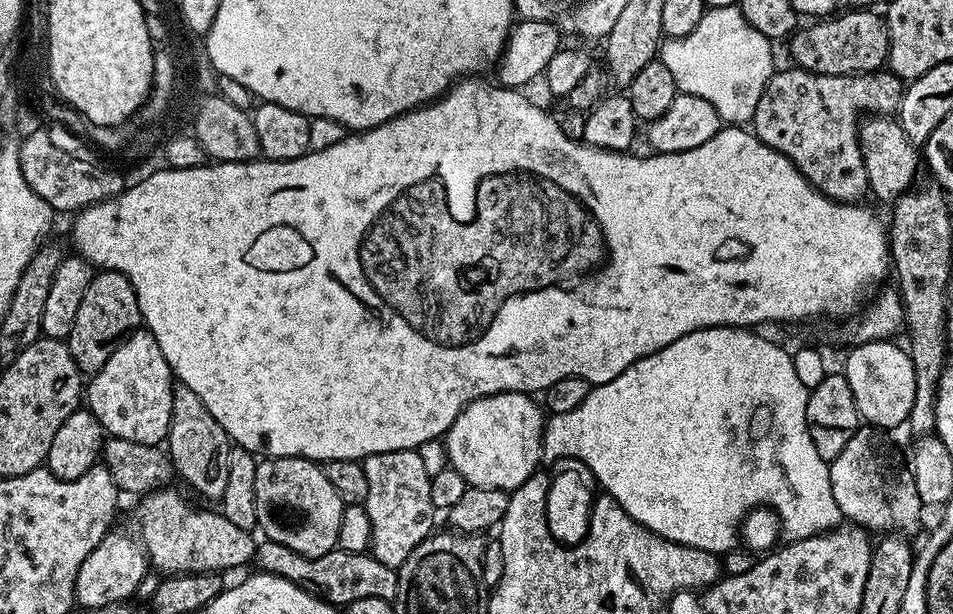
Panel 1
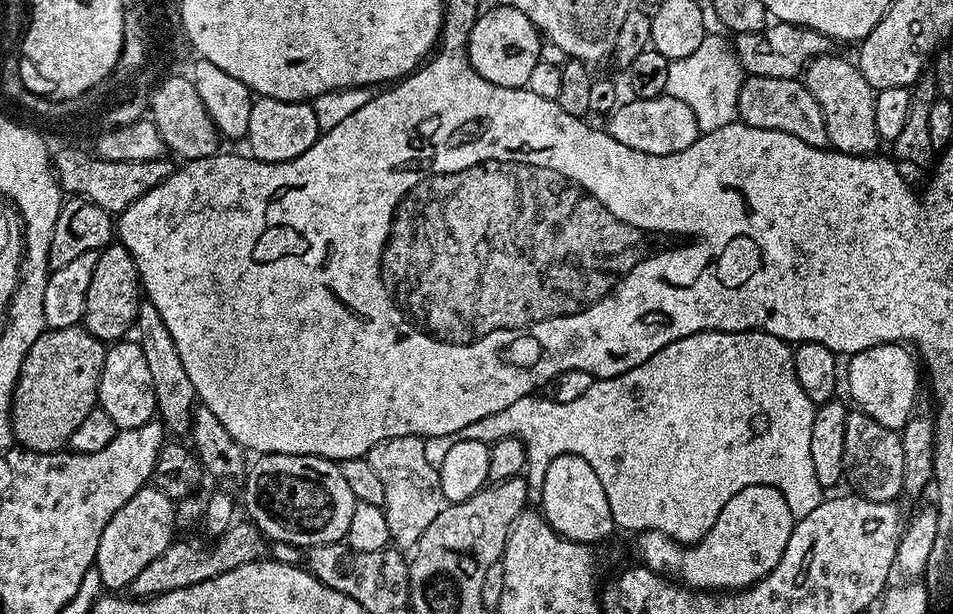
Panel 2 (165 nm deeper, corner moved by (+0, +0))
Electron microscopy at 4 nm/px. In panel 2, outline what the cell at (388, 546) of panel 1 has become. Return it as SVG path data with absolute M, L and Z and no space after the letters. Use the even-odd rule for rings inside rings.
M403 436L402 438L385 438L368 451L367 460L370 466L374 466L378 473L378 479L382 482L382 490L386 490L386 498L382 505L386 514L386 523L390 526L392 544L397 549L408 550L419 542L422 534L426 534L426 526L438 518L438 514L446 507L446 501L442 494L442 482L437 468L426 462L426 446L419 436Z

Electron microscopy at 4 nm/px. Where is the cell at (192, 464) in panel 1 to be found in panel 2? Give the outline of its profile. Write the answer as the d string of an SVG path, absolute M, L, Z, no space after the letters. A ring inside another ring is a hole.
M147 302L141 303L136 323L135 335L146 357L146 366L150 370L150 382L154 382L156 395L156 416L162 421L165 429L172 432L173 437L184 438L192 431L192 414L198 407L198 397L194 390L194 382L190 382L190 374L186 374L186 366L182 366L182 354L178 354L178 346L174 346L174 338L170 338L170 330L166 330L166 322L162 322L162 314L158 314L158 306Z

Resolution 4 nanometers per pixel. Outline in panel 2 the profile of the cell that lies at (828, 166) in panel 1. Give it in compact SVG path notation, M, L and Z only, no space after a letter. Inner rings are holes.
M748 76L738 94L738 116L751 128L778 130L794 134L794 138L802 138L802 142L815 148L829 147L822 106L814 102L814 94L810 94L803 79Z

